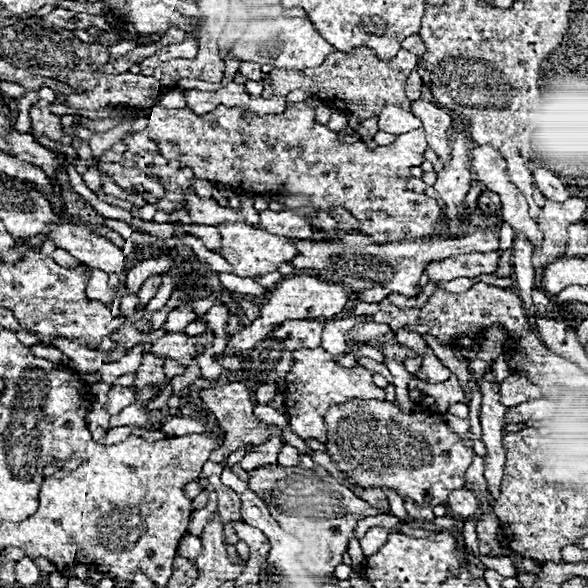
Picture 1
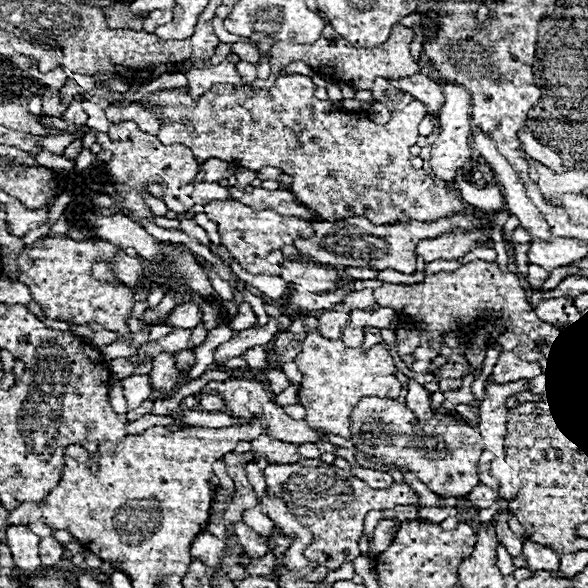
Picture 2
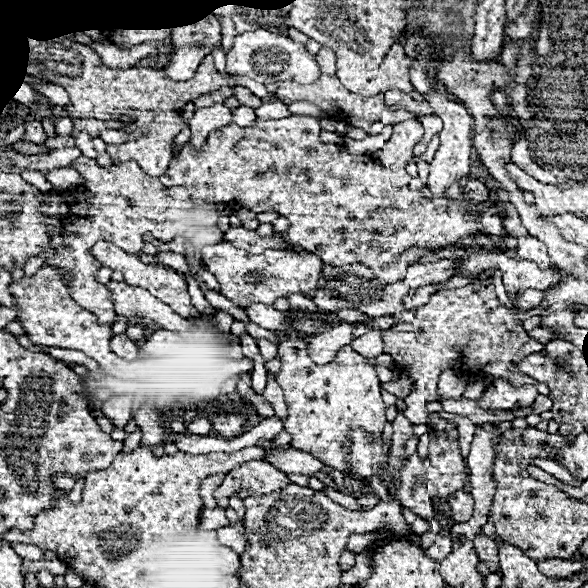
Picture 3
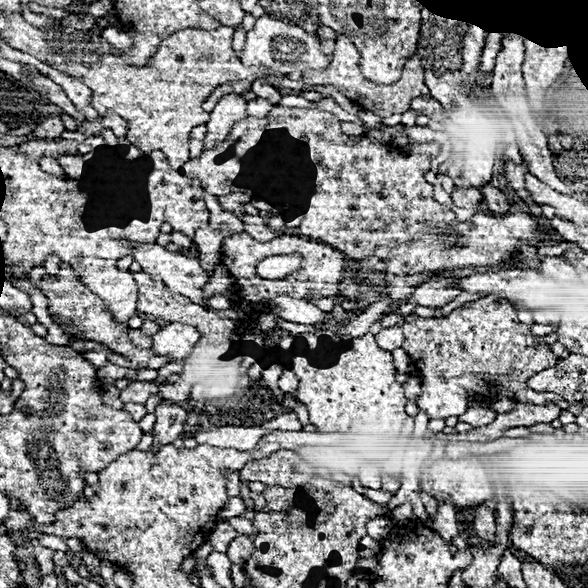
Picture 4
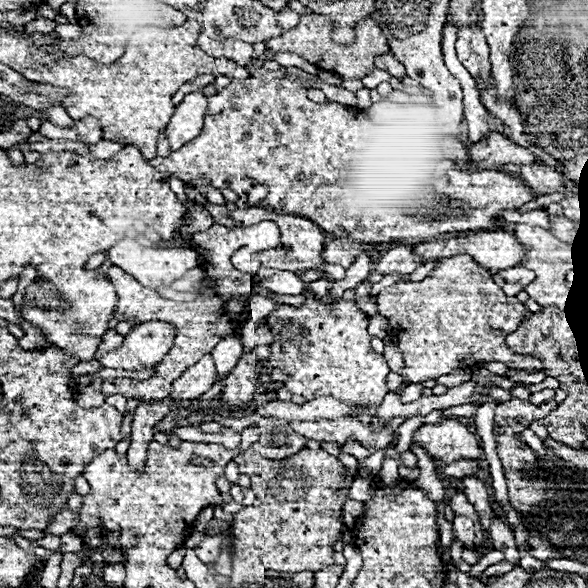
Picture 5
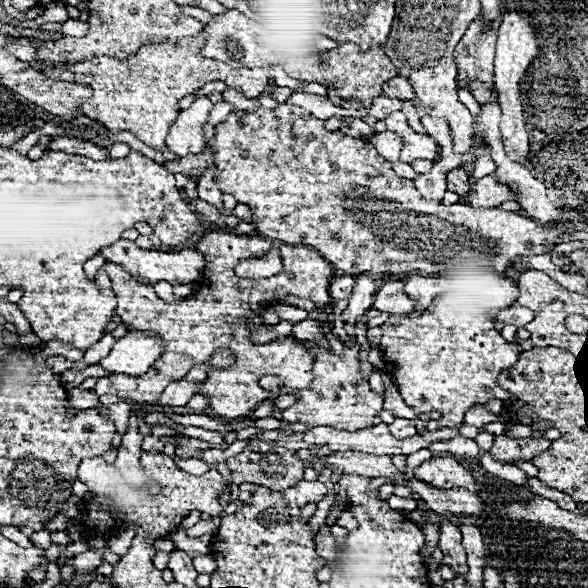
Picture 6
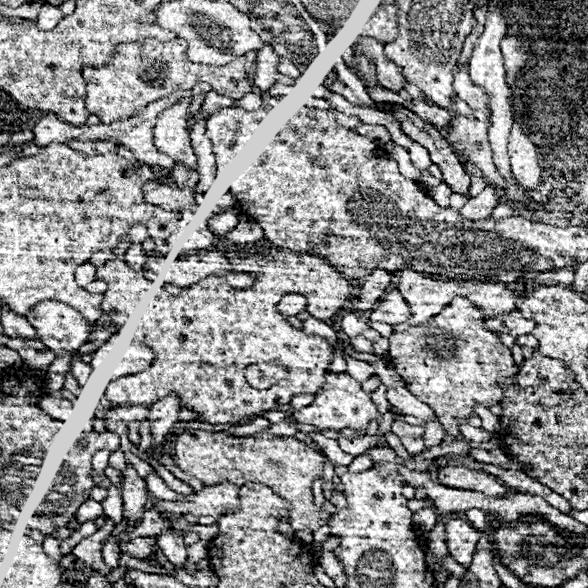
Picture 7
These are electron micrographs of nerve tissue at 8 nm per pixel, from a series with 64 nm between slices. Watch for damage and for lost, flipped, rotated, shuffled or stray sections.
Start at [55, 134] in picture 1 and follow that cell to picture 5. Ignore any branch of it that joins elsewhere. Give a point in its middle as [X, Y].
[20, 132]

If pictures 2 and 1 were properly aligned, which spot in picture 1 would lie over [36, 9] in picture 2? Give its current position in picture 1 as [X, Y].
[36, 48]

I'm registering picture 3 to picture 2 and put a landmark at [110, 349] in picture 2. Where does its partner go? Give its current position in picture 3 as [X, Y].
[95, 375]

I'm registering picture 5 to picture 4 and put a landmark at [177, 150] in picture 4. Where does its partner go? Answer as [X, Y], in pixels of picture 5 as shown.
[147, 145]

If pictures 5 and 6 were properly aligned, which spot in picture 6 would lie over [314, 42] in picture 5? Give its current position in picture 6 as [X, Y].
[328, 71]

